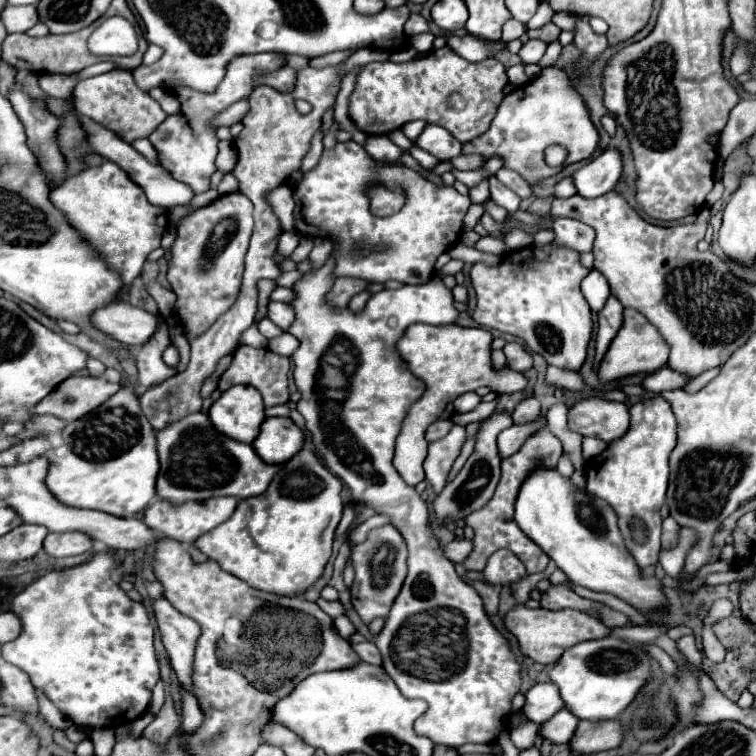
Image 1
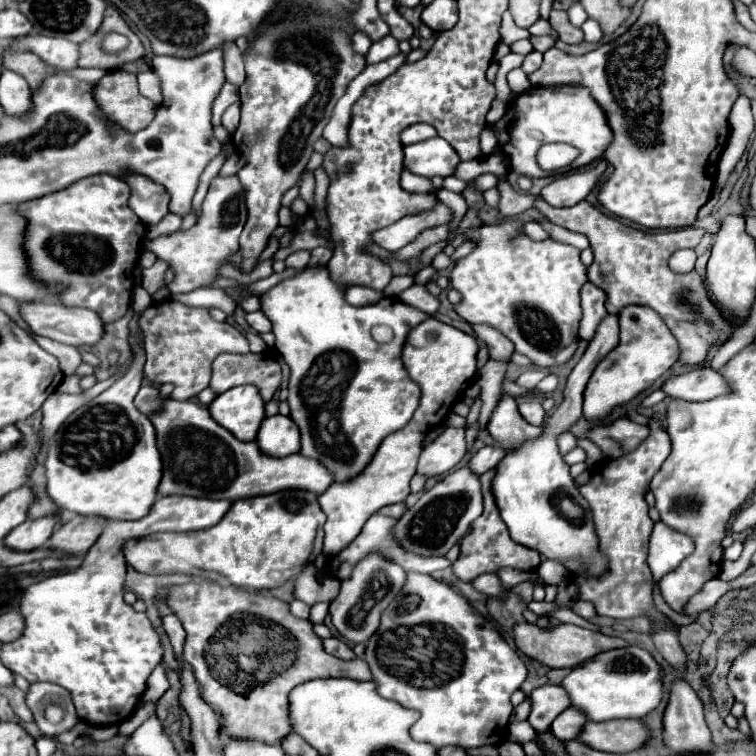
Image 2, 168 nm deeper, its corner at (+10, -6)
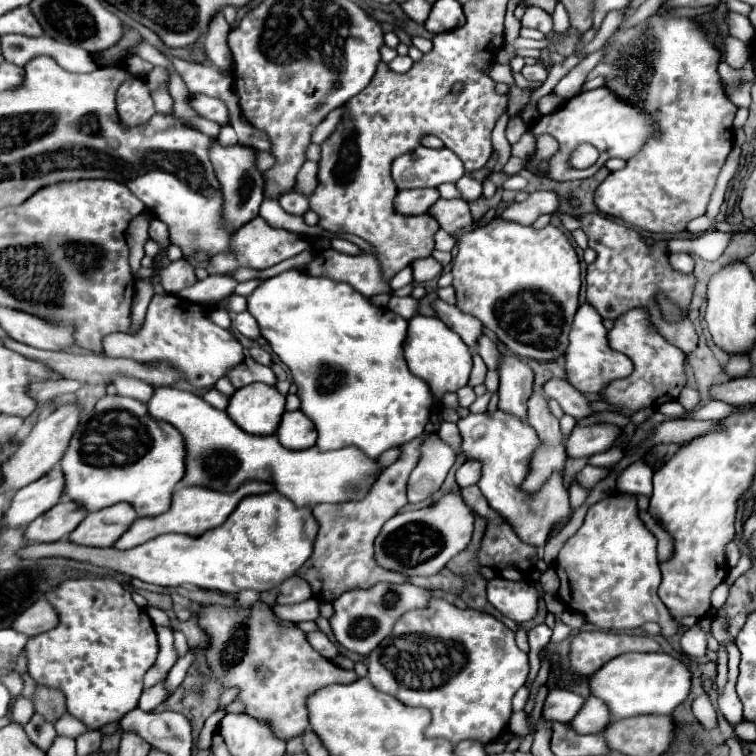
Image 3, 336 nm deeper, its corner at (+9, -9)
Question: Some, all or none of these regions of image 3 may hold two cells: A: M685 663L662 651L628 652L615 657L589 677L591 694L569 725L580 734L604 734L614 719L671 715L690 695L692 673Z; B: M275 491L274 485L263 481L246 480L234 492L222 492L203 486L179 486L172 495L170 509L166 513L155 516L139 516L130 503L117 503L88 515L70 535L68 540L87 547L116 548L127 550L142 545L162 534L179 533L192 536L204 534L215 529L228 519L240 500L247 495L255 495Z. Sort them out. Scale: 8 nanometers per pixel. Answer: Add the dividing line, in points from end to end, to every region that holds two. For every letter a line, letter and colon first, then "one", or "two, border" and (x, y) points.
A: two, border (591, 694), (596, 695), (609, 708), (613, 719)
B: two, border (139, 516), (114, 543), (114, 547)

